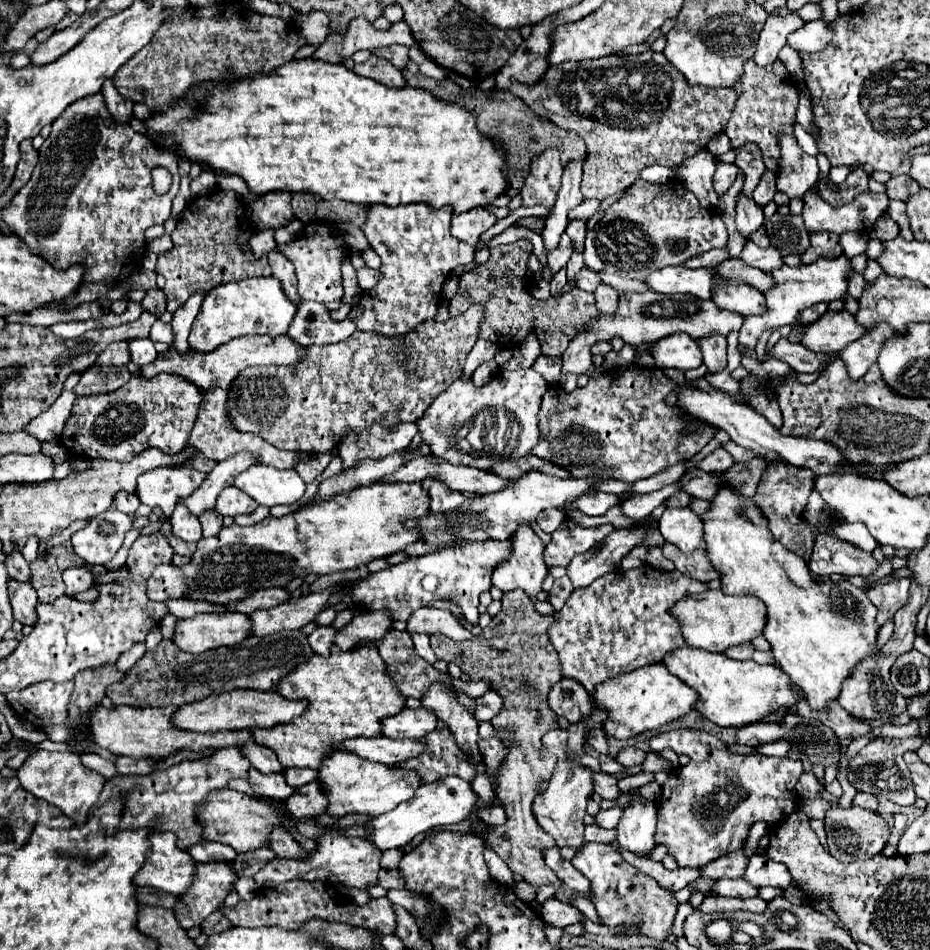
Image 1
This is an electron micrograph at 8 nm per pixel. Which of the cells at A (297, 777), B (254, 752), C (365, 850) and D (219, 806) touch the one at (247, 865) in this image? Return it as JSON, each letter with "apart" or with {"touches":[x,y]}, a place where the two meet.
{"A":"apart","B":"apart","C":{"touches":[263,866]},"D":{"touches":[252,850]}}

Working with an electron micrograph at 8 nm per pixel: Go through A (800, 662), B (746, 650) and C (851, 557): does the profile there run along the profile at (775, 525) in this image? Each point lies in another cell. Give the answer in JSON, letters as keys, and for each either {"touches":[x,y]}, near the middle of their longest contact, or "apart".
{"A":{"touches":[773,535]},"B":"apart","C":{"touches":[815,539]}}

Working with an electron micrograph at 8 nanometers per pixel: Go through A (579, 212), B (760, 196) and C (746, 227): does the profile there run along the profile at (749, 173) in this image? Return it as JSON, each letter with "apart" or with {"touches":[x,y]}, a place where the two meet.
{"A":"apart","B":{"touches":[758,182]},"C":{"touches":[746,195]}}

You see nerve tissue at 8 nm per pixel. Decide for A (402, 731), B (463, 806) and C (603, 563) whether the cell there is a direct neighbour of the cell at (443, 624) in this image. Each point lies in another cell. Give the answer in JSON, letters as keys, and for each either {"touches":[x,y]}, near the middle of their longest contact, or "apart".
{"A":"apart","B":"apart","C":"apart"}

